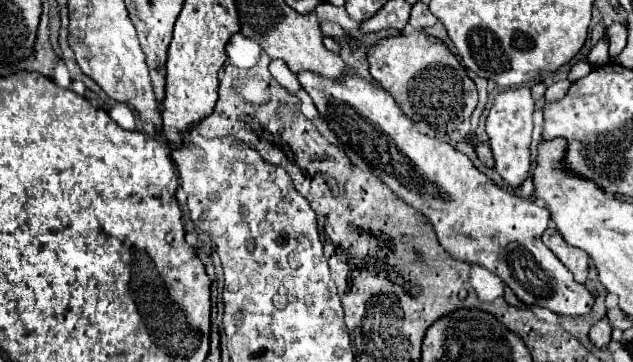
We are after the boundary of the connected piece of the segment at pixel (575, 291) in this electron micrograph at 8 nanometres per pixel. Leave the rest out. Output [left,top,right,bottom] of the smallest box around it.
[298,70,594,316]

